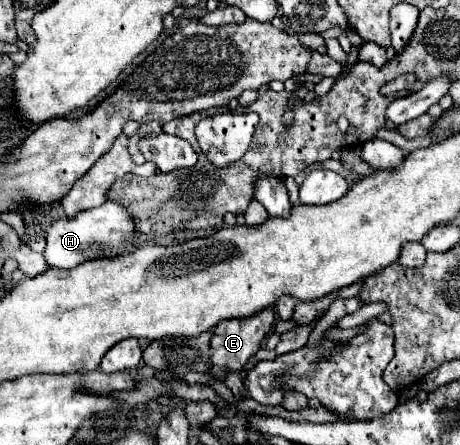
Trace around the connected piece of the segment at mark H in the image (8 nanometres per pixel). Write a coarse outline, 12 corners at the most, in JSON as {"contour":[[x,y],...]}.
{"contour":[[111,200],[47,226],[45,260],[75,268],[137,236]]}

